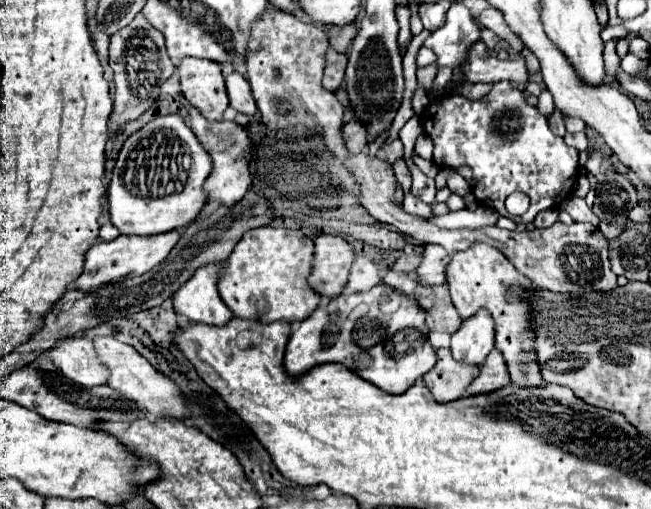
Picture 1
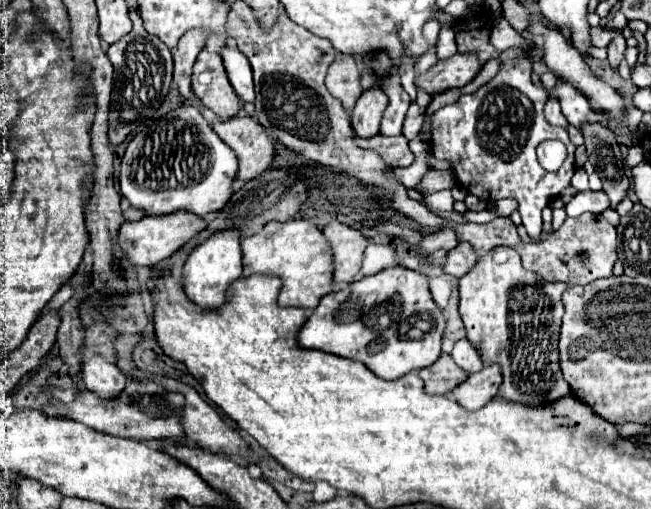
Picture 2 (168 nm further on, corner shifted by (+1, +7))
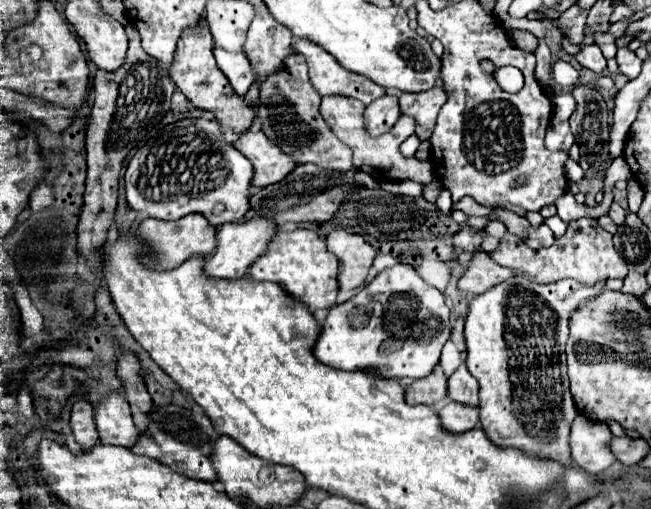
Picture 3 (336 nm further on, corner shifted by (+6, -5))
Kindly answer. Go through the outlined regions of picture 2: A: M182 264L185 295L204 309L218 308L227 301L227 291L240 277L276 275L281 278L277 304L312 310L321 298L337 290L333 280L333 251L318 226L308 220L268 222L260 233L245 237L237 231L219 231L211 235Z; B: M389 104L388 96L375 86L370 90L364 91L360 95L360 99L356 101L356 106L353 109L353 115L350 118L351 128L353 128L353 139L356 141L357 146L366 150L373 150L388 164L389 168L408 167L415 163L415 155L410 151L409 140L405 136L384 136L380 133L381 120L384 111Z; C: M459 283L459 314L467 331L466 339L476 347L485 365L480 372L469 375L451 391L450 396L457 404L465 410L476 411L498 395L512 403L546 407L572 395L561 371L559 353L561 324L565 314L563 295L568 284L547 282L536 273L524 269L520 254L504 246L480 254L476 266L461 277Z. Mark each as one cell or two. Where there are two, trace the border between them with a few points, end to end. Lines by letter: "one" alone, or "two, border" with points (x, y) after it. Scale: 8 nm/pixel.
A: two, border (244, 236), (240, 241), (243, 276)
B: two, border (354, 132), (360, 137), (369, 137), (379, 133)
C: two, border (485, 365), (495, 363), (499, 367), (502, 381), (497, 389), (497, 394)

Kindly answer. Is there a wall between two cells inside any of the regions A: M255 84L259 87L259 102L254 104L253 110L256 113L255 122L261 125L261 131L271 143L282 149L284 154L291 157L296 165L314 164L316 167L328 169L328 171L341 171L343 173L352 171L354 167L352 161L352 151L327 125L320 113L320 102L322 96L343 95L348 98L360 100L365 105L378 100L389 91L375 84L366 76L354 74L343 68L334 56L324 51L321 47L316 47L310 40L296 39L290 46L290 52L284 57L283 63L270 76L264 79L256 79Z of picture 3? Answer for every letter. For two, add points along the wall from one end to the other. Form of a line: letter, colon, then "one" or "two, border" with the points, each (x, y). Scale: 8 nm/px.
A: two, border (293, 43), (306, 61), (307, 72), (312, 86), (321, 96)

